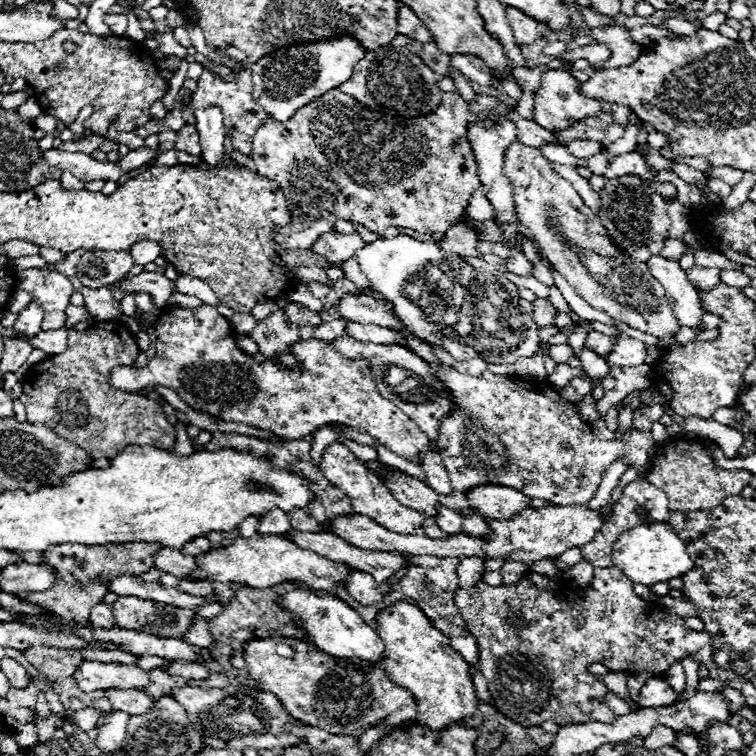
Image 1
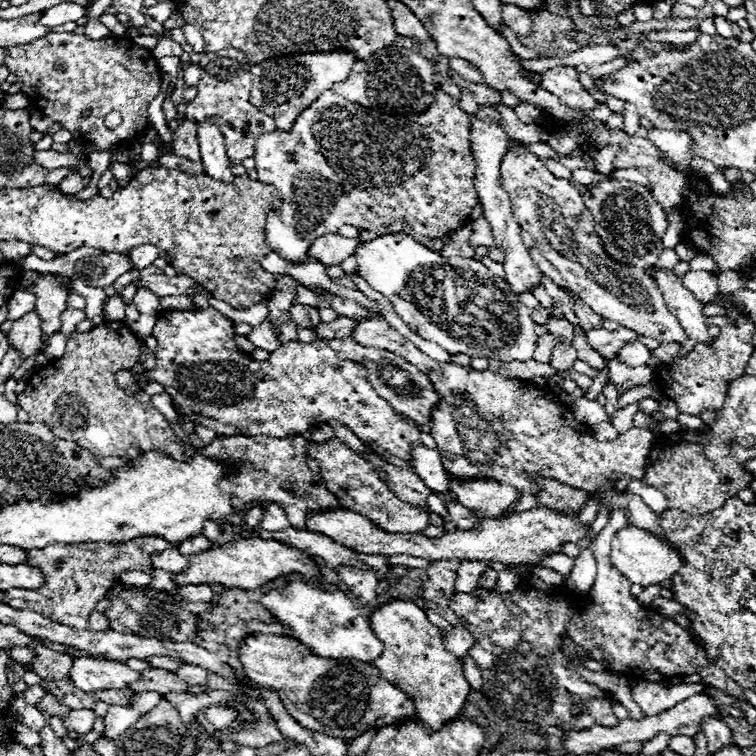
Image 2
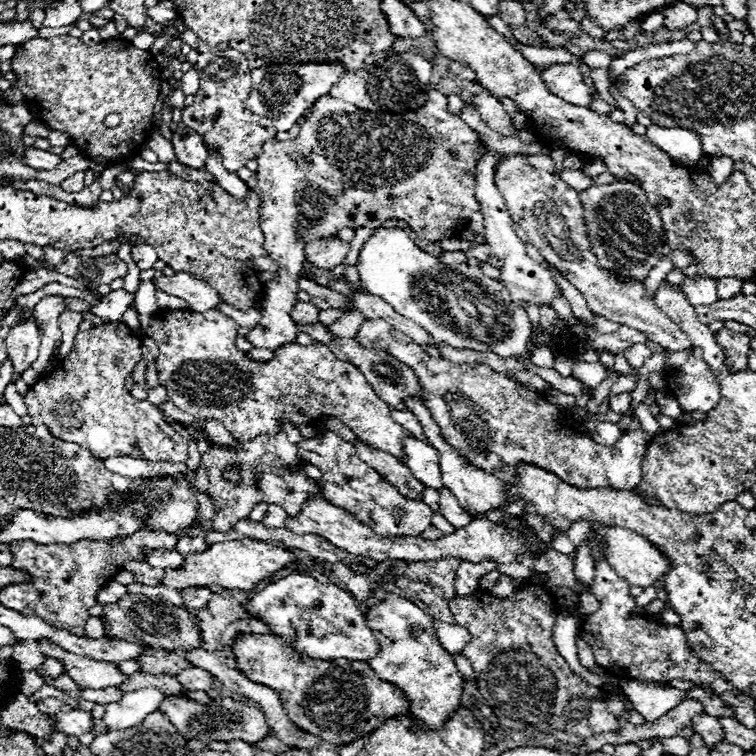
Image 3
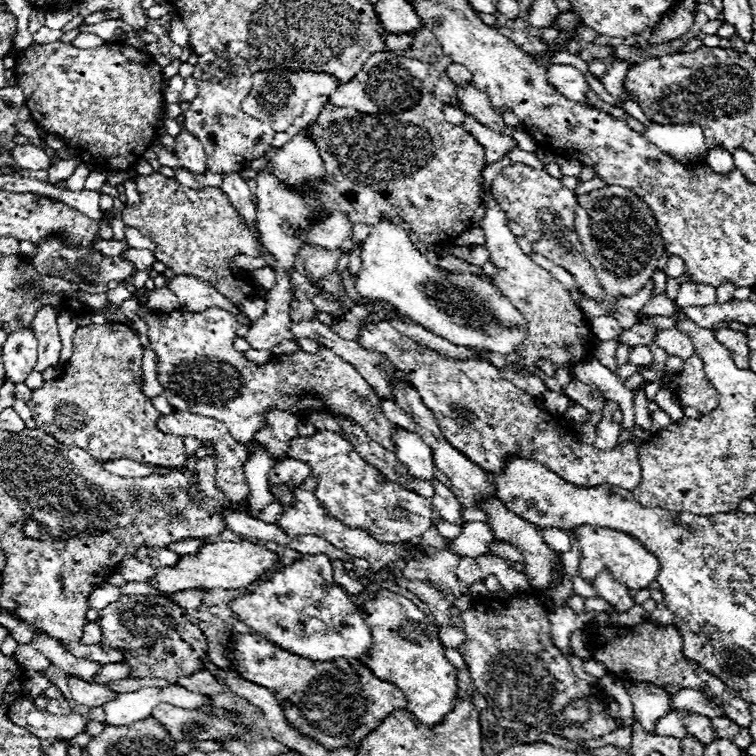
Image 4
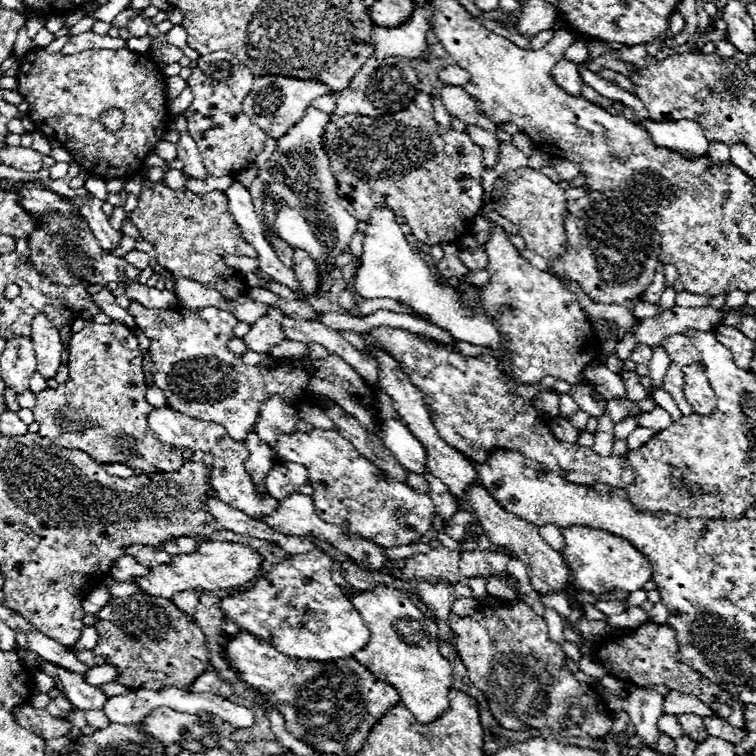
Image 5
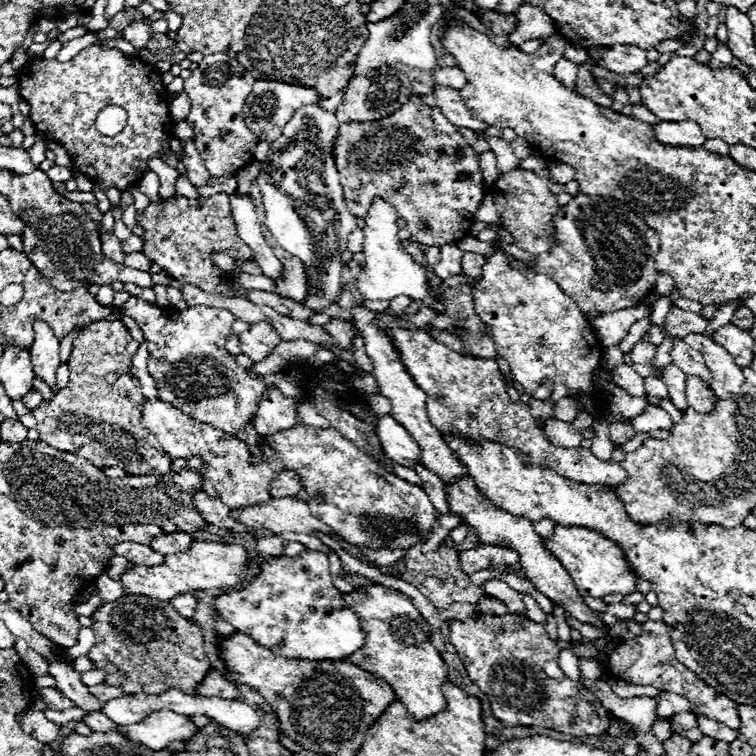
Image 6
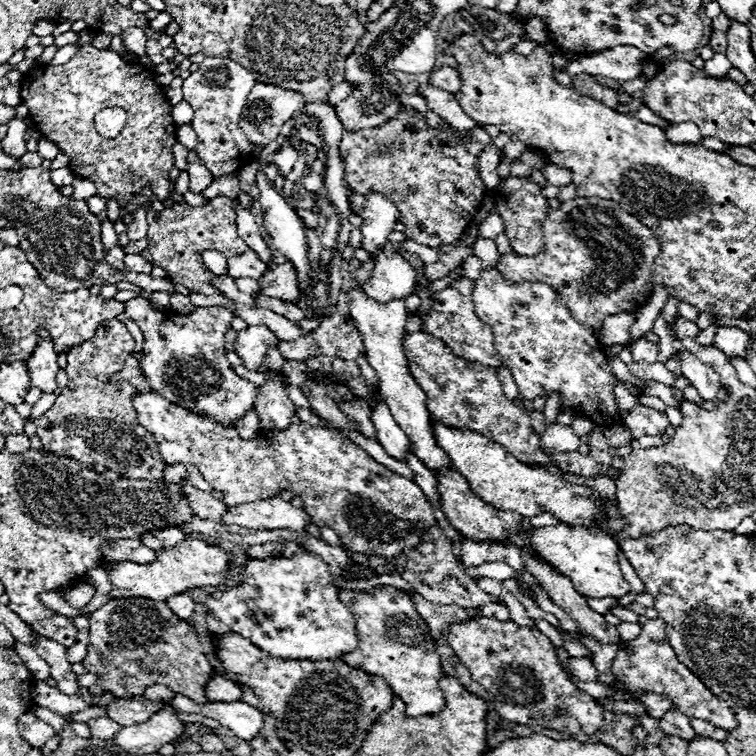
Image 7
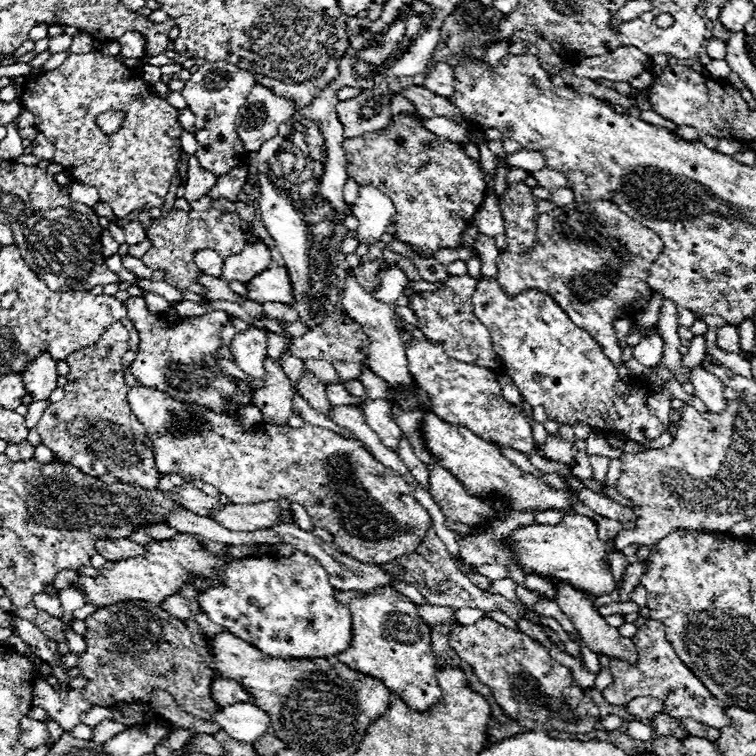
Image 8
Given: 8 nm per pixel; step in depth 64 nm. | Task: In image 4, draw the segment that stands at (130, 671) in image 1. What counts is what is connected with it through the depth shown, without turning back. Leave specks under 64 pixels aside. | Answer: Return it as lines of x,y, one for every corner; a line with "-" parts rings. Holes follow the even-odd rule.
42,632
34,634
30,644
38,652
42,652
50,660
50,664
62,668
66,674
80,676
86,682
92,682
92,676
102,668
102,664
98,664
98,662
88,662
88,660
82,660
82,658
76,658
58,640
54,640
54,638
50,638

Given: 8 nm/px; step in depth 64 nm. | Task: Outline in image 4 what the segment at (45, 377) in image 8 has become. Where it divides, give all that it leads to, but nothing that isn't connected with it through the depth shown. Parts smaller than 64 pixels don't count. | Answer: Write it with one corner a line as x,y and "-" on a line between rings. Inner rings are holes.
44,306
36,312
32,320
34,336
38,338
38,362
36,370
44,372
48,368
56,368
60,360
60,334
56,328
56,310
52,306

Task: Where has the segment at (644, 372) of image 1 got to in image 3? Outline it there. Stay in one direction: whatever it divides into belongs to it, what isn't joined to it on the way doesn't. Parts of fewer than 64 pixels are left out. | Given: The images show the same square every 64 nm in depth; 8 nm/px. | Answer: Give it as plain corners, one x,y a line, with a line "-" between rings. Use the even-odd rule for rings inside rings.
620,350
620,352
614,356
614,360
616,360
616,364
614,364
614,372
622,374
622,376
628,376
628,374
636,374
636,376
638,376
638,370
634,370
634,368
628,366
626,356
624,356
624,350

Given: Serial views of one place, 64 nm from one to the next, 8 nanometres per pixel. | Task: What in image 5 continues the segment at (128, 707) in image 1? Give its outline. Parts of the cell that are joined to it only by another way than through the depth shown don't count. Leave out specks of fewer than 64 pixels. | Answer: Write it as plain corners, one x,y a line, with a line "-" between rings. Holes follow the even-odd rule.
56,666
56,676
62,682
62,692
66,700
72,706
80,710
96,710
104,706
106,696
98,688
84,682
82,674
70,674
70,670
62,670
60,666

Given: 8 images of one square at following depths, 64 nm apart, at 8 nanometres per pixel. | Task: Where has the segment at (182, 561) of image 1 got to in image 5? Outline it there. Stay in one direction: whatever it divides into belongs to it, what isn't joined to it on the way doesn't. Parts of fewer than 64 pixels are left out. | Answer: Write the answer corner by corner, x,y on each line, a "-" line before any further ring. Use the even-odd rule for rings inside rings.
134,544
134,546
126,546
126,554
132,556
136,562
140,562
142,566
148,566
148,568
156,568
160,564
170,564
172,556
158,550
158,548
152,548
152,546
140,546
140,544

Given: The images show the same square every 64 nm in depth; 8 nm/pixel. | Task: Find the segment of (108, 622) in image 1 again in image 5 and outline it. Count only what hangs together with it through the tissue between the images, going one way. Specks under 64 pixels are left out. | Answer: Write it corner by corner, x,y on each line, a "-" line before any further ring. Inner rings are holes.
84,626
80,640
72,646
72,650
92,650
98,644
98,632
94,630
94,626

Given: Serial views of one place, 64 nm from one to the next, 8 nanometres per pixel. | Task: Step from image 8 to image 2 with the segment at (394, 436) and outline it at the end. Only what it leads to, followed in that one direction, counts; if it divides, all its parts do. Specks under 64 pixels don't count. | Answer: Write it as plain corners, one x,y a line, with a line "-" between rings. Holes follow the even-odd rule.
412,446
410,464
414,468
414,474
418,474
418,478
422,478
422,482
426,482
432,492
446,494
450,490
446,472
442,468
442,456
438,450
426,446

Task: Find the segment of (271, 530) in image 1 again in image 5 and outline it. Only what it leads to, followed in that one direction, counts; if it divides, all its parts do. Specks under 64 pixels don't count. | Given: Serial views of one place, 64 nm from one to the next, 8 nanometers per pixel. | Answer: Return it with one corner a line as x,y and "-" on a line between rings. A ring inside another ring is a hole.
170,406
164,408
152,408
150,416
148,416
148,426
150,430
160,438
162,444
168,444
170,448
180,448
180,450
202,450
202,452
210,452
214,456
214,468
210,472
210,484
216,492
216,496
226,502
228,506
234,506
236,510
242,510
248,516
266,516
270,512
276,510
276,500
270,496
258,496
256,494
256,484
252,482
250,474
246,472
246,458
248,458
248,450
242,442
234,442
226,430
218,424
212,422
202,422
196,418
190,418
186,414
176,412

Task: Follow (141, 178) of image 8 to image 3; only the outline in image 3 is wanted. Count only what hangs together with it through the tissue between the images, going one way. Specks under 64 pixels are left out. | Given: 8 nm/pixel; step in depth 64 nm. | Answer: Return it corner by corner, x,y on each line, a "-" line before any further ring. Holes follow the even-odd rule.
58,36
52,40
32,38
26,42
12,58
12,72
18,76
16,84
22,88
24,96
36,102
26,102
38,122
46,124
52,130
66,132
70,136
70,144
78,148
86,158
102,158
104,162
116,164
122,160
136,158
140,148
148,142
154,130
154,104
160,96
160,74
162,68
148,50
138,50
130,40
102,40
100,44
86,46
80,38
-
112,112
118,112
122,122
116,128
108,128
104,118

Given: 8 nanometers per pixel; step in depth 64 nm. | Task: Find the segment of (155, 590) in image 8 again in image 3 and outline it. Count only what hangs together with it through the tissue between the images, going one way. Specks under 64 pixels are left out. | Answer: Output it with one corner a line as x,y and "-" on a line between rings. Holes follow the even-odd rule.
234,540
234,542
220,542
210,544
202,554
188,554
184,556
182,570
164,570
162,586
184,590
194,586
222,586
228,590
252,590
254,584
268,578
280,568
286,568
296,558
284,548
278,548
274,544
266,544
260,540

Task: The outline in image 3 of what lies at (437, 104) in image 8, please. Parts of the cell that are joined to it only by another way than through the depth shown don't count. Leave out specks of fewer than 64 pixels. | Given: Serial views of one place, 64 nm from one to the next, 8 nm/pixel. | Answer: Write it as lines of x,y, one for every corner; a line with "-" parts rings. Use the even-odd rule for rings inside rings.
478,92
470,98
470,104
480,112
482,120
496,132
504,134
504,136
510,136
510,134
516,134
518,130
512,126
512,120
508,118
508,114
504,112
502,104
490,96
488,92

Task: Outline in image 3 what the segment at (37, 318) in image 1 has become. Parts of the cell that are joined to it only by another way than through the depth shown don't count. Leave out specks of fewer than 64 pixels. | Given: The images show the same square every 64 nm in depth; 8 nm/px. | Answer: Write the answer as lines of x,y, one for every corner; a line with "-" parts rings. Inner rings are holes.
34,316
26,322
12,326
4,342
8,348
8,358
14,366
14,374
20,376
24,370
32,366
32,362
38,356
38,348
40,348
40,334
38,334

